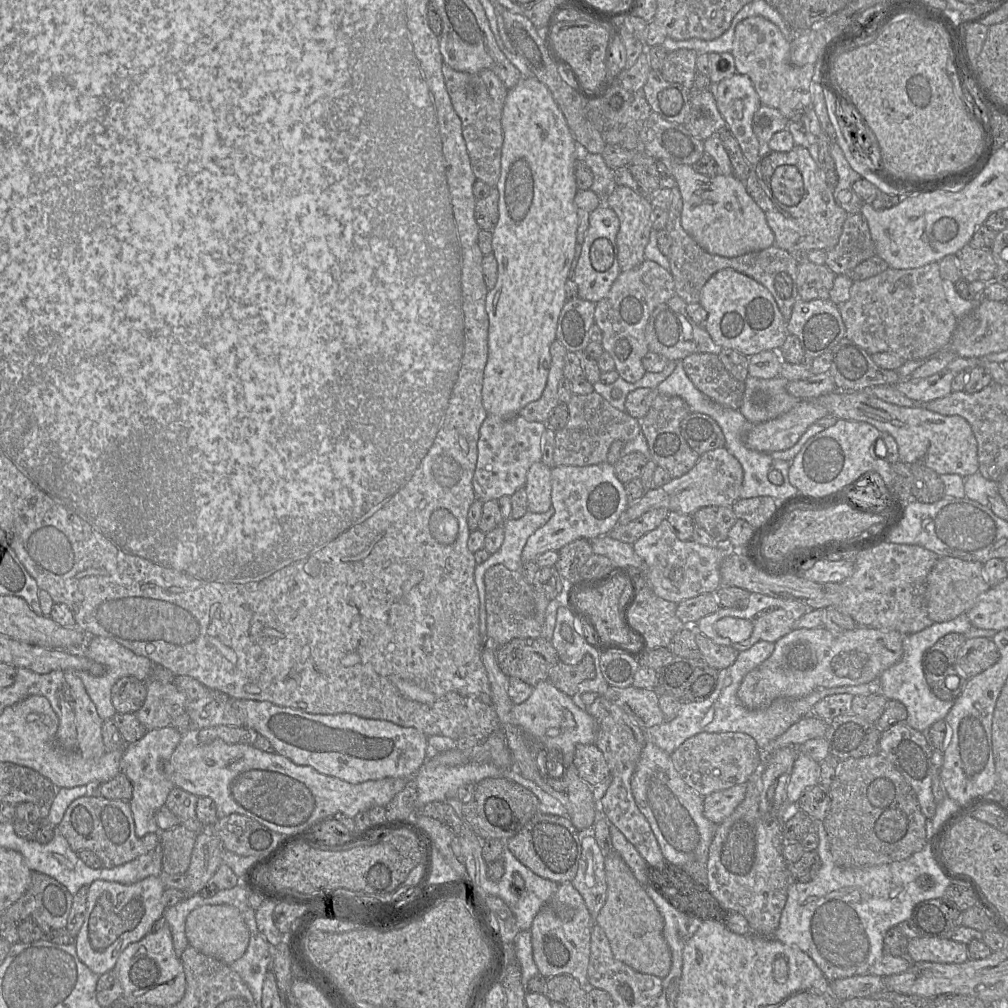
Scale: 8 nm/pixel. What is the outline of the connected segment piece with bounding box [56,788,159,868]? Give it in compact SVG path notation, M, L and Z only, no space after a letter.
M91 788L90 794L88 794L86 796L79 797L79 798L75 799L73 802L71 802L71 804L66 809L61 822L56 827L60 831L60 833L64 836L64 838L67 840L70 847L74 851L77 852L77 851L82 850L82 849L92 851L94 854L96 854L101 859L103 867L105 867L105 868L113 868L115 866L119 866L119 865L122 865L122 864L127 863L129 861L132 861L135 858L137 858L141 855L147 854L148 852L154 850L159 845L159 833L156 833L156 832L148 833L148 834L146 834L145 836L143 836L141 838L139 838L136 835L134 819L133 819L133 816L132 816L132 812L130 810L129 802L124 801L124 800L106 799L106 798L101 797L101 796L97 795L96 793L94 793L92 791L92 788Z

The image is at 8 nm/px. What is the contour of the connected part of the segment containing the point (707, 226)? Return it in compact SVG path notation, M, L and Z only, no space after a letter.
M670 160L661 161L671 171L682 196L681 225L705 251L723 257L737 257L774 245L775 236L767 223L765 213L747 192L745 182L733 175L717 174L714 177L708 177L698 173L691 165L678 164Z

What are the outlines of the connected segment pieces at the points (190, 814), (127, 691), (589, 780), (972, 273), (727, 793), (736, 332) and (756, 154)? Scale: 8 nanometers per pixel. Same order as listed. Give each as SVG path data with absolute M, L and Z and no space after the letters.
M173 788L167 796L166 806L179 820L179 825L194 833L204 830L196 815L198 797L181 788Z
M134 676L116 681L111 689L111 700L116 713L135 713L143 705L147 695L147 682Z
M594 744L578 745L572 763L579 778L588 785L597 785L609 777L607 762Z
M965 245L955 254L958 257L961 278L967 282L994 281L996 263L991 250L982 250Z
M745 785L713 792L703 799L703 814L711 822L719 825L729 817L745 798Z
M725 268L713 274L702 288L699 303L706 311L703 327L712 340L722 348L736 350L747 357L766 350L780 349L789 334L787 322L768 289L753 278L734 269Z
M735 73L733 76L713 84L713 95L718 110L728 129L739 143L746 162L749 167L755 165L762 155L764 144L761 144L753 130L754 114L762 104L752 81L746 75Z

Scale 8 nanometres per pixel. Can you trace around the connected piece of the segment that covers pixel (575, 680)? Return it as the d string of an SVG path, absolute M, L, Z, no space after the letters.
M586 656L577 665L559 661L549 672L548 680L560 691L572 697L585 680L593 679L595 667L591 656Z

